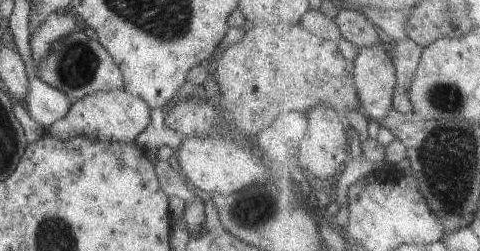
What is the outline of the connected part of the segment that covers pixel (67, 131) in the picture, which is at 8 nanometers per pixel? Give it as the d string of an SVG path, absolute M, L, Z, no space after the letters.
M123 88L90 92L73 101L69 110L59 120L46 126L45 135L62 141L81 135L99 140L131 143L149 124L150 109L142 98L125 92Z

